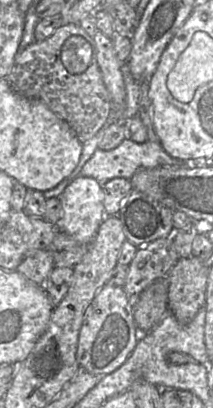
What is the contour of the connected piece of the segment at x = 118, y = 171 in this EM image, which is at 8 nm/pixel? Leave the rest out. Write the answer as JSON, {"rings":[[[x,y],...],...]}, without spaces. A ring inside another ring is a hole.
{"rings":[[[126,138],[112,150],[97,148],[82,167],[80,175],[92,177],[104,185],[114,178],[131,179],[141,169],[184,163],[184,160],[169,155],[160,142],[137,143]]]}

